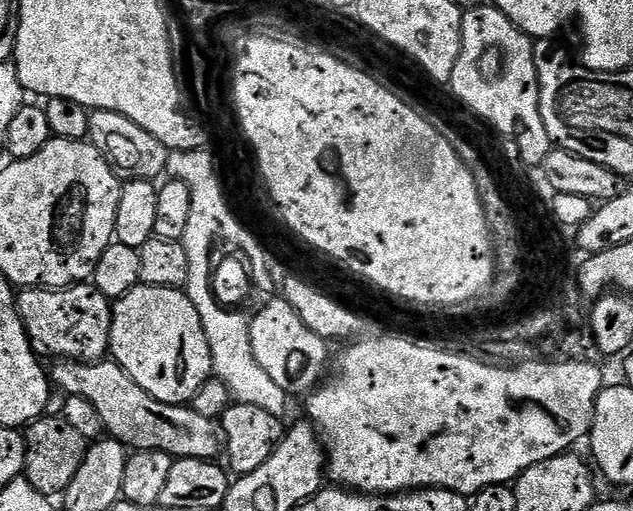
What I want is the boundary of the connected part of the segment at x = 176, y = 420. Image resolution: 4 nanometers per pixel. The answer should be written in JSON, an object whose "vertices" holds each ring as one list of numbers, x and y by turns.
{"vertices":[[61,359,53,362,53,364,53,367,50,367,51,386,55,390,65,391,68,396,86,397,86,401,90,401,90,405,94,405,105,432,132,451,158,449,162,453,171,455,173,460,206,459,212,461,221,454,222,432,217,420,201,417,199,413,192,411,191,406,179,403,163,403,154,397,150,397,150,393,146,393,146,389,142,389,142,385,135,383,116,362,78,363,75,359]]}

